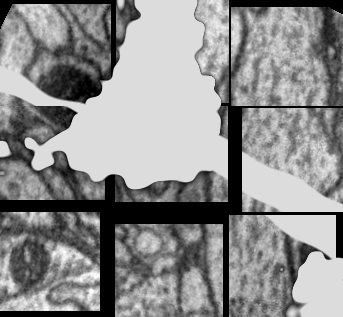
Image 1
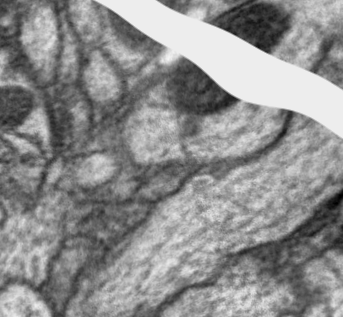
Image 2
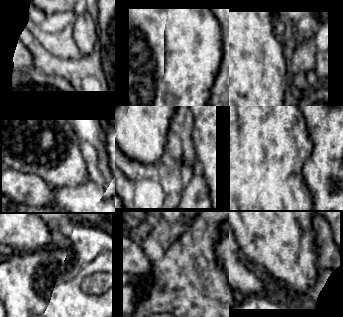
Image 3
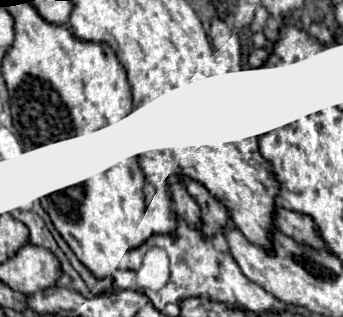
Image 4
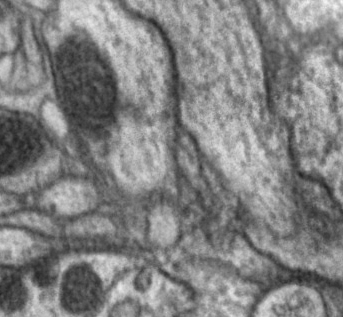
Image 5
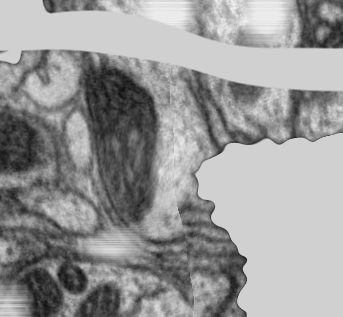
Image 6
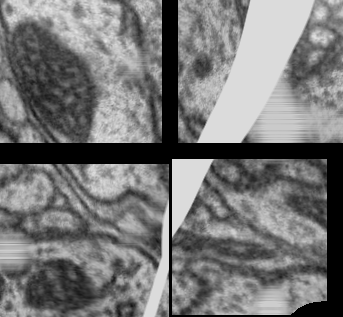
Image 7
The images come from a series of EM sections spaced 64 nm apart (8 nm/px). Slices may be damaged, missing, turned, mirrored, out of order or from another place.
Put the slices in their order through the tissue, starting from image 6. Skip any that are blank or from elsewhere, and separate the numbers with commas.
6, 7, 4, 5, 2, 3, 1

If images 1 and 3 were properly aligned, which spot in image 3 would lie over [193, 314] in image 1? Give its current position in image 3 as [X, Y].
[226, 259]

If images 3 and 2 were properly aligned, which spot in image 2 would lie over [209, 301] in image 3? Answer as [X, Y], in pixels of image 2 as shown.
[31, 248]

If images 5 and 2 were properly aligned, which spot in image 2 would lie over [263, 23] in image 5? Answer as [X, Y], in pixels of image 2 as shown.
[302, 240]

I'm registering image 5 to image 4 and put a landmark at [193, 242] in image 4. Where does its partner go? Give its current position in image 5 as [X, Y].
[205, 220]

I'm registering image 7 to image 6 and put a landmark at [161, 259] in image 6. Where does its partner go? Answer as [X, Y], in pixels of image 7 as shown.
[116, 228]

